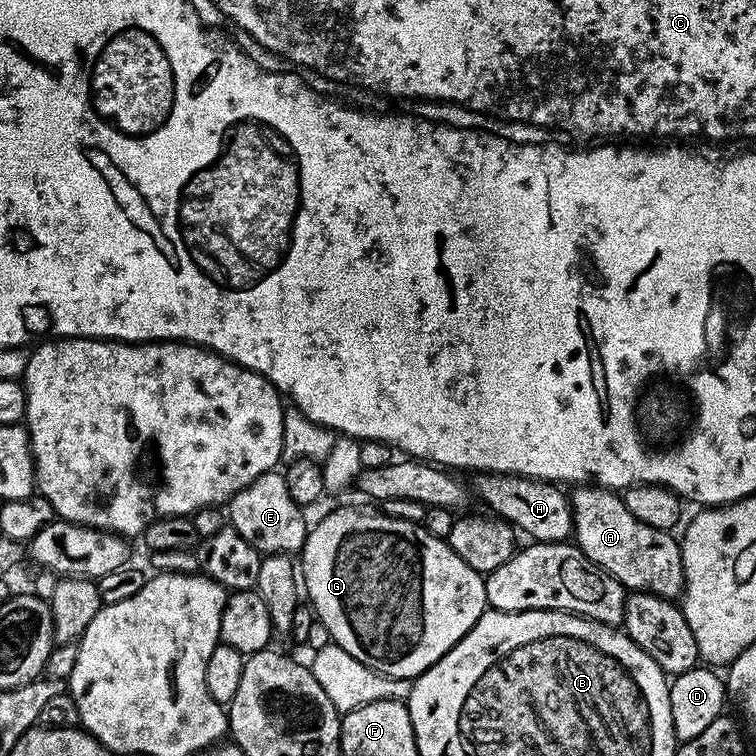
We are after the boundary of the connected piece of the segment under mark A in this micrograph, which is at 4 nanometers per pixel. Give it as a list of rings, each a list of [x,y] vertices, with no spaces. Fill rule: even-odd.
[[[580,486],[573,492],[576,493],[571,493],[570,503],[574,513],[574,540],[579,548],[581,548],[598,567],[604,568],[619,584],[624,585],[625,589],[631,590],[632,592],[653,592],[656,596],[665,598],[676,598],[681,595],[684,586],[684,563],[682,562],[682,554],[680,553],[681,541],[677,539],[677,537],[675,540],[675,535],[673,535],[672,532],[663,532],[654,526],[646,526],[646,522],[638,522],[638,518],[634,518],[634,514],[630,514],[630,510],[626,510],[626,502],[624,501],[623,495],[617,494],[615,491],[599,486]]]

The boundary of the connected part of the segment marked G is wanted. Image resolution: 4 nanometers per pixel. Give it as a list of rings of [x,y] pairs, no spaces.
[[[336,508],[329,516],[321,518],[317,524],[313,523],[308,530],[308,537],[304,540],[302,553],[298,558],[299,567],[304,567],[304,578],[302,574],[302,588],[310,599],[310,607],[315,619],[325,624],[331,636],[331,643],[342,646],[346,654],[354,654],[358,662],[362,662],[367,668],[382,673],[395,680],[413,681],[421,676],[423,672],[437,664],[455,644],[459,643],[468,631],[478,622],[480,615],[486,611],[484,598],[484,576],[475,572],[454,550],[447,540],[439,540],[434,534],[430,534],[423,523],[403,520],[400,517],[388,516],[383,510],[371,512],[368,508]]]

